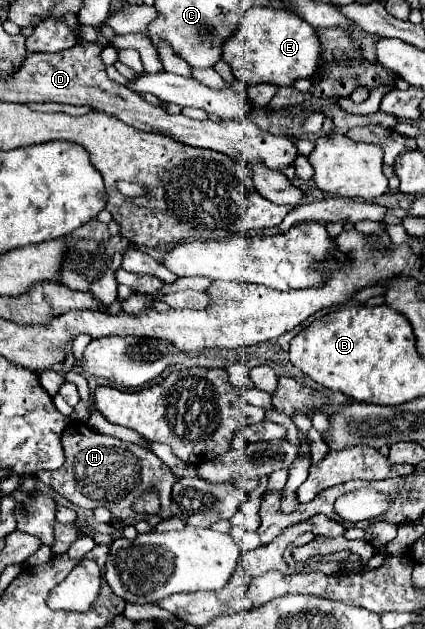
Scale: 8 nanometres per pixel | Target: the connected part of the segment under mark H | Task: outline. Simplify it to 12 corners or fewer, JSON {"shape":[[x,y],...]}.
{"shape":[[62,433],[66,463],[36,477],[82,509],[110,509],[120,529],[146,519],[132,505],[154,489],[170,517],[176,475],[146,447]]}

